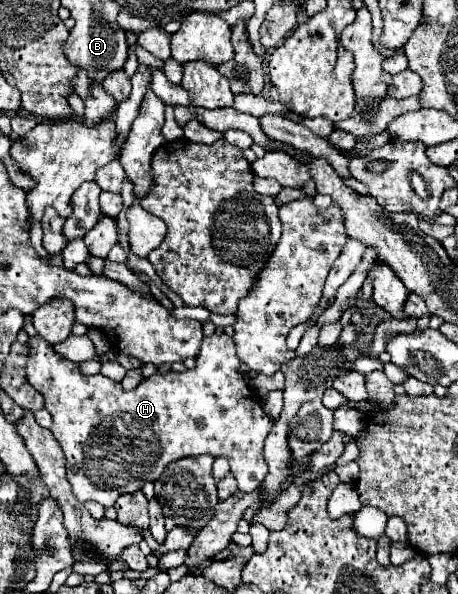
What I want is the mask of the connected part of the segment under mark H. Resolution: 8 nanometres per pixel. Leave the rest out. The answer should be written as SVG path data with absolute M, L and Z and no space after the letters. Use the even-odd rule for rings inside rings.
M213 334L203 340L201 352L197 356L197 366L181 374L153 374L143 380L135 390L125 392L119 382L95 374L85 376L79 368L61 358L43 338L35 336L27 360L27 378L37 392L45 398L45 408L53 416L51 432L67 458L67 480L79 502L99 502L109 508L121 494L137 492L147 482L155 482L169 462L187 456L211 454L213 458L225 456L231 466L231 474L237 480L241 492L255 492L263 478L267 476L267 464L263 460L263 442L273 428L273 420L263 412L261 404L255 400L251 388L247 386L239 366L243 362L237 358L235 342L227 334Z

